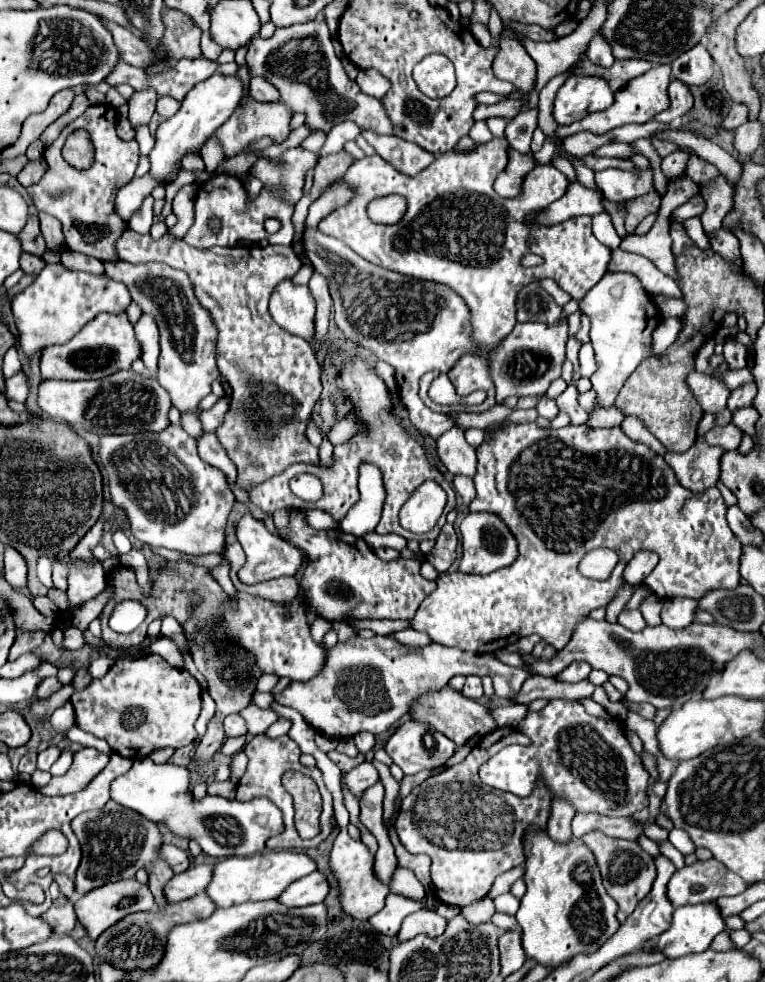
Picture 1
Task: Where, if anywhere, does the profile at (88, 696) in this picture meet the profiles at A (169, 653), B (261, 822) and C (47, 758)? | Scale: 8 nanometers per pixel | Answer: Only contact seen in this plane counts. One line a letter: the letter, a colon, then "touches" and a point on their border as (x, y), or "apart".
A: touches (164, 660)
B: touches (141, 758)
C: apart

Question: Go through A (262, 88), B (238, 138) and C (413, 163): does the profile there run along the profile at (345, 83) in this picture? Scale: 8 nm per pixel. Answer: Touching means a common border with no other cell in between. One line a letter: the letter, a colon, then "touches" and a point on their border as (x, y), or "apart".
A: touches (270, 82)
B: touches (287, 105)
C: touches (376, 132)

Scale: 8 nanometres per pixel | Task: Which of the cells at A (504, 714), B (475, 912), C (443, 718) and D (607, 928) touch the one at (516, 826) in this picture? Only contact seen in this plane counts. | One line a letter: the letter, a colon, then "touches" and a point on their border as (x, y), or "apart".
A: touches (507, 725)
B: touches (474, 901)
C: touches (489, 732)
D: touches (522, 839)

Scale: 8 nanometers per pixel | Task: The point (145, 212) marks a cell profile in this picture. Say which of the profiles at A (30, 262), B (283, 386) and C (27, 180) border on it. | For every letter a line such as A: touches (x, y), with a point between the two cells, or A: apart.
A: apart
B: touches (138, 232)
C: apart

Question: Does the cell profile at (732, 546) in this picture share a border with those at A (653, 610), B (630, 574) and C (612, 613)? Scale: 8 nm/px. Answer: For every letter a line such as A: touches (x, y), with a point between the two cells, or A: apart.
A: touches (658, 597)
B: touches (633, 556)
C: touches (616, 595)

